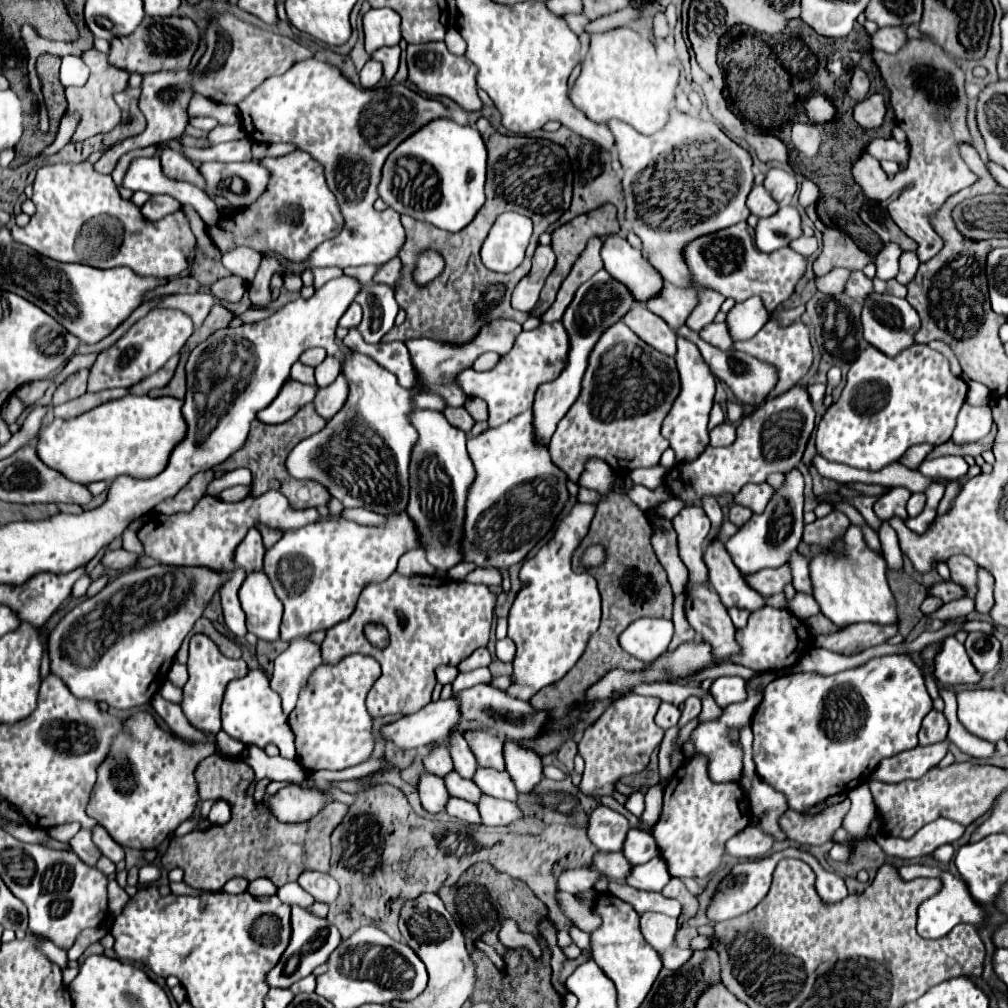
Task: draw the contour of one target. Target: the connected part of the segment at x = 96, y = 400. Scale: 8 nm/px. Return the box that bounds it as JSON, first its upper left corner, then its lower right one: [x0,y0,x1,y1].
[54,389,128,419]

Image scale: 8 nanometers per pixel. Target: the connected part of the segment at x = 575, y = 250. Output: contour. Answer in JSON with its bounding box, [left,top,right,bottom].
[534,209,620,315]

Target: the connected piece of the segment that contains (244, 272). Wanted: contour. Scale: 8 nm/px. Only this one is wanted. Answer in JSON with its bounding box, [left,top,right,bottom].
[222,247,260,281]

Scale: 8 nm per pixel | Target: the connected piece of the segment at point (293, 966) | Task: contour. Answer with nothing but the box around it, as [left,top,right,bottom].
[266,905,342,987]

